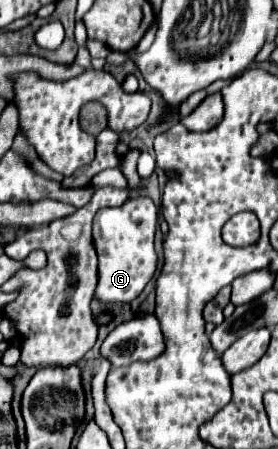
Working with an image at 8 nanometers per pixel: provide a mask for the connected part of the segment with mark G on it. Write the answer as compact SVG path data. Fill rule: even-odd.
M137 191L121 207L107 207L93 219L93 245L99 257L99 285L95 295L103 303L133 301L149 283L157 269L153 237L157 227L157 207L145 193Z

